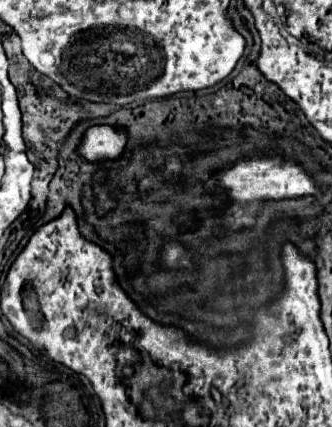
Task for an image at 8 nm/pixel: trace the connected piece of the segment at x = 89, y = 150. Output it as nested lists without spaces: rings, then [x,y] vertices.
[[[89,126],[83,132],[83,140],[77,148],[77,156],[87,162],[97,160],[117,160],[123,156],[123,150],[129,142],[127,128],[115,128],[115,126]]]

